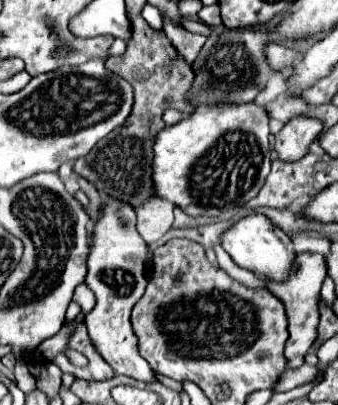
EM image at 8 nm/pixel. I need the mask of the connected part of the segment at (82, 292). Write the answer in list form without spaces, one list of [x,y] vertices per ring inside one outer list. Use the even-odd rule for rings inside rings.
[[[80,284],[80,286],[76,288],[76,292],[74,292],[74,300],[82,306],[82,312],[84,312],[84,314],[88,314],[88,312],[94,308],[94,304],[96,304],[94,294],[90,292],[90,288],[88,288],[86,284]]]

